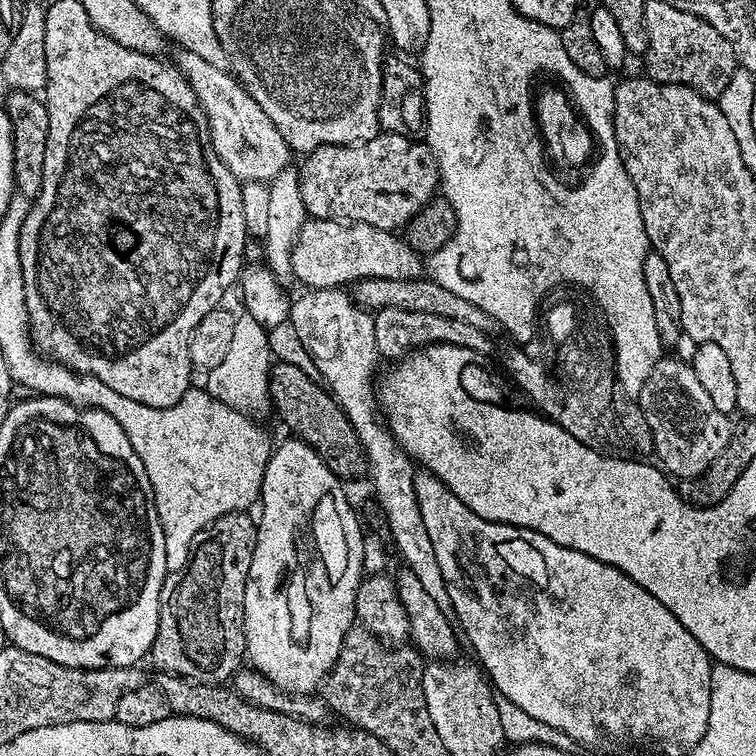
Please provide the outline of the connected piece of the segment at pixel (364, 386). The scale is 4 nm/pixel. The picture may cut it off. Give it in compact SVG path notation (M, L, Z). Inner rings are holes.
M338 288L311 289L302 293L304 295L298 297L290 308L292 332L300 339L301 346L308 351L313 366L320 371L319 379L326 385L331 396L336 399L338 406L342 406L346 418L350 418L350 426L354 426L354 434L358 434L358 442L362 442L362 450L368 459L366 476L367 479L372 479L372 492L380 503L380 512L384 515L385 522L388 523L387 535L390 540L392 535L391 543L394 548L396 543L401 558L408 563L405 564L407 571L418 574L418 580L430 593L430 598L434 598L434 602L438 602L440 609L448 613L450 623L454 626L459 625L458 614L452 611L450 594L446 594L446 582L442 582L442 569L438 566L438 557L434 555L434 546L430 542L429 535L426 534L426 525L422 522L422 510L418 506L418 498L414 490L414 478L417 473L414 461L393 439L392 433L382 423L382 416L378 411L378 392L374 387L374 377L377 375L376 360L378 361L374 342L374 315L369 309L359 306L357 301L346 293L345 289Z

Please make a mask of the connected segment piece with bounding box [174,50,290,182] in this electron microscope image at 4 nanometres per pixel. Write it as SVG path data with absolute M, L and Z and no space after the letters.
M178 51L174 63L190 82L198 102L208 119L208 133L218 158L241 182L271 182L282 169L289 167L288 143L278 134L274 122L266 118L266 110L258 106L256 96L248 93L234 77L218 64L198 58L198 54Z

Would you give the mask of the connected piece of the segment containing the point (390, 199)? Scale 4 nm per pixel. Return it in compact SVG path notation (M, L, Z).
M381 131L374 138L370 138L359 144L331 144L330 146L322 146L318 150L307 153L307 155L303 157L303 160L304 165L299 165L298 168L300 173L300 197L304 203L305 213L307 213L309 217L317 220L338 220L341 222L351 222L353 224L369 224L378 230L396 232L397 230L403 229L404 225L410 223L437 195L438 189L440 188L440 171L436 165L434 154L428 148L427 143L420 138L403 136L402 134L394 134L393 132Z

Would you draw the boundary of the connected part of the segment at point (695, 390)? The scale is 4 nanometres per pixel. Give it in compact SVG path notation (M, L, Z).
M660 359L642 386L642 397L643 416L646 426L650 426L655 459L669 477L693 480L726 450L726 442L732 437L733 421L714 407L706 389L698 383L691 363Z

